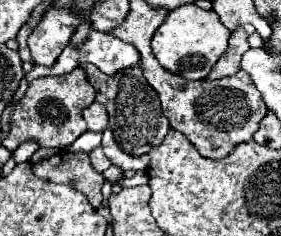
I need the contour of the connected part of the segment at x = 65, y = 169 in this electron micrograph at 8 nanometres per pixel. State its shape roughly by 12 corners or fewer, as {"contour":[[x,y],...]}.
{"contour":[[54,154],[34,162],[42,180],[80,190],[94,208],[102,204],[104,176],[88,154]]}

